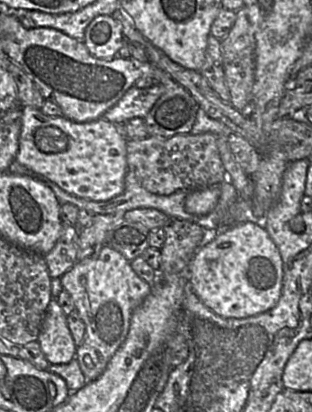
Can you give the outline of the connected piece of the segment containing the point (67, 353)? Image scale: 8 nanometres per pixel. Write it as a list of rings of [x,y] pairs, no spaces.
[[[52,298],[47,307],[37,341],[50,364],[66,364],[76,356],[77,346],[67,316],[56,298]]]

